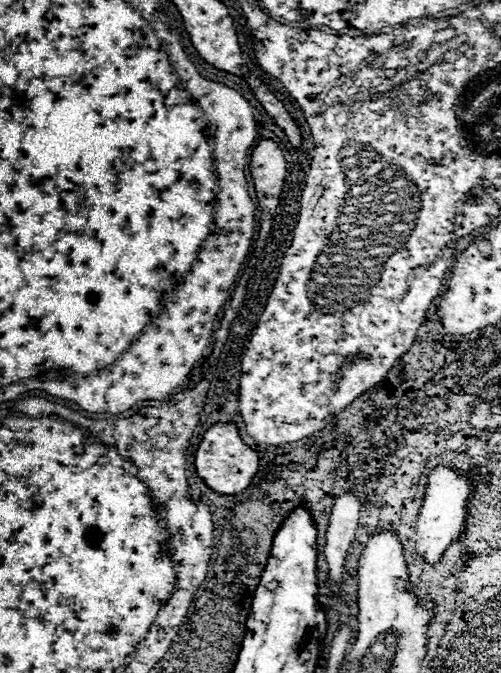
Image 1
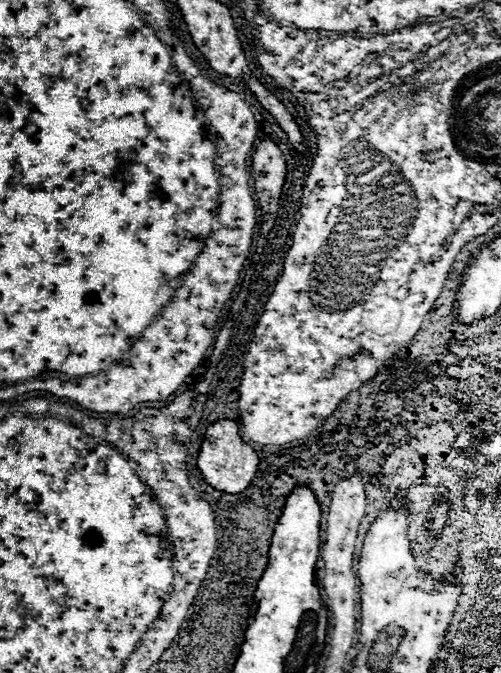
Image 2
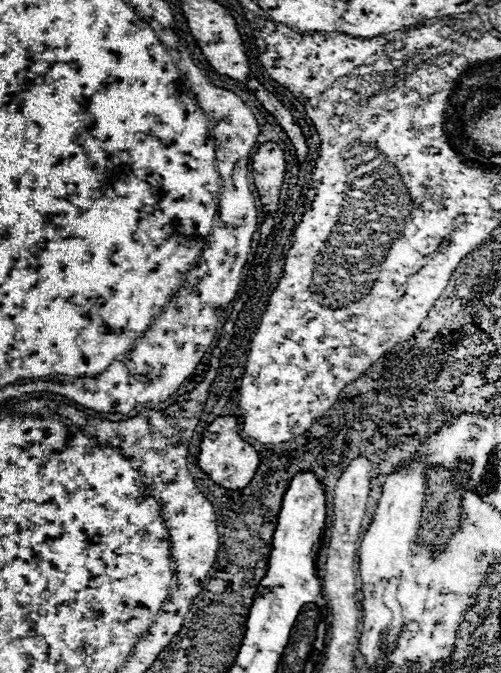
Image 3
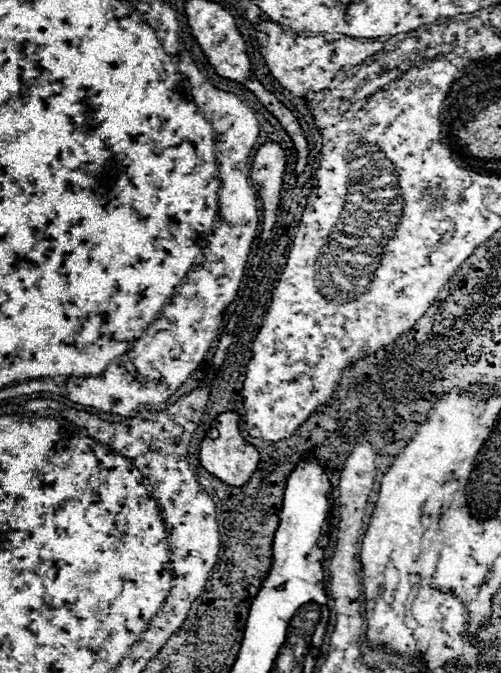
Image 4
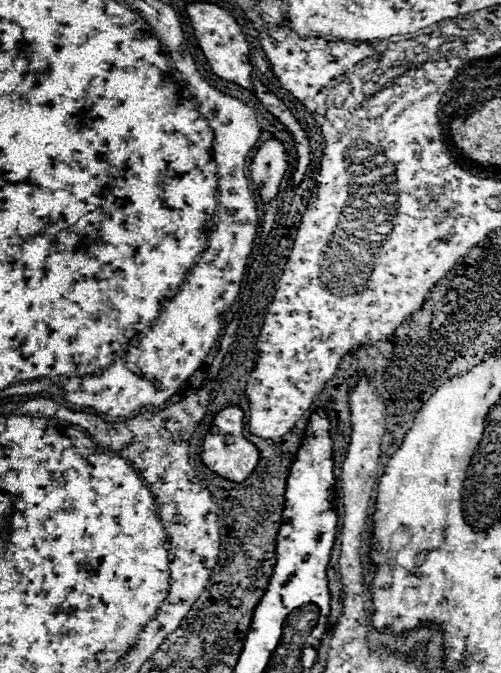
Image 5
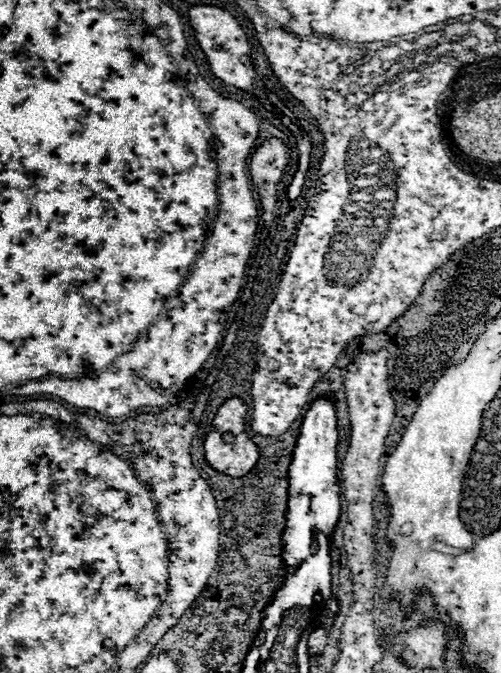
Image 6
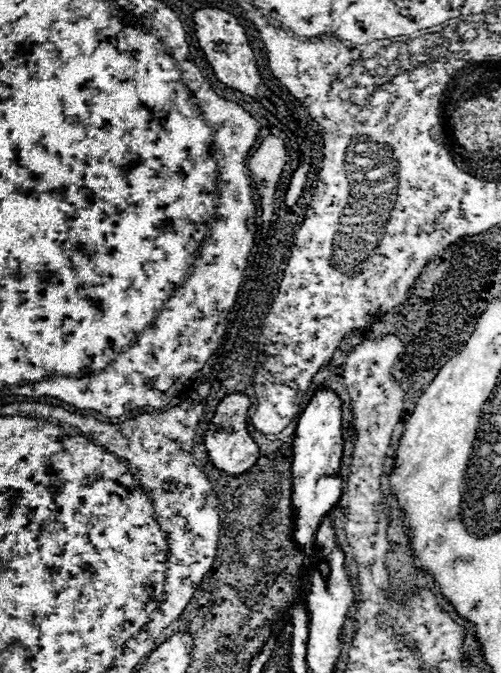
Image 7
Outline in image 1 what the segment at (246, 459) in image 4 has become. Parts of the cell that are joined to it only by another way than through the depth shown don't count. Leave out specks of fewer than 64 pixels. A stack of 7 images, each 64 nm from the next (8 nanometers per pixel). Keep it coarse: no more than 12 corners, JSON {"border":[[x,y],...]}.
{"border":[[214,424],[196,450],[196,472],[218,494],[238,494],[258,454],[234,424]]}

